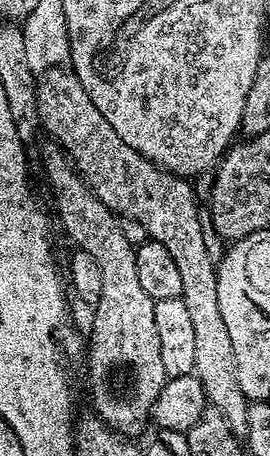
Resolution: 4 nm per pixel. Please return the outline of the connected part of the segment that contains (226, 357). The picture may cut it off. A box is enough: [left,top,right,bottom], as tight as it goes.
[35,65,249,436]

